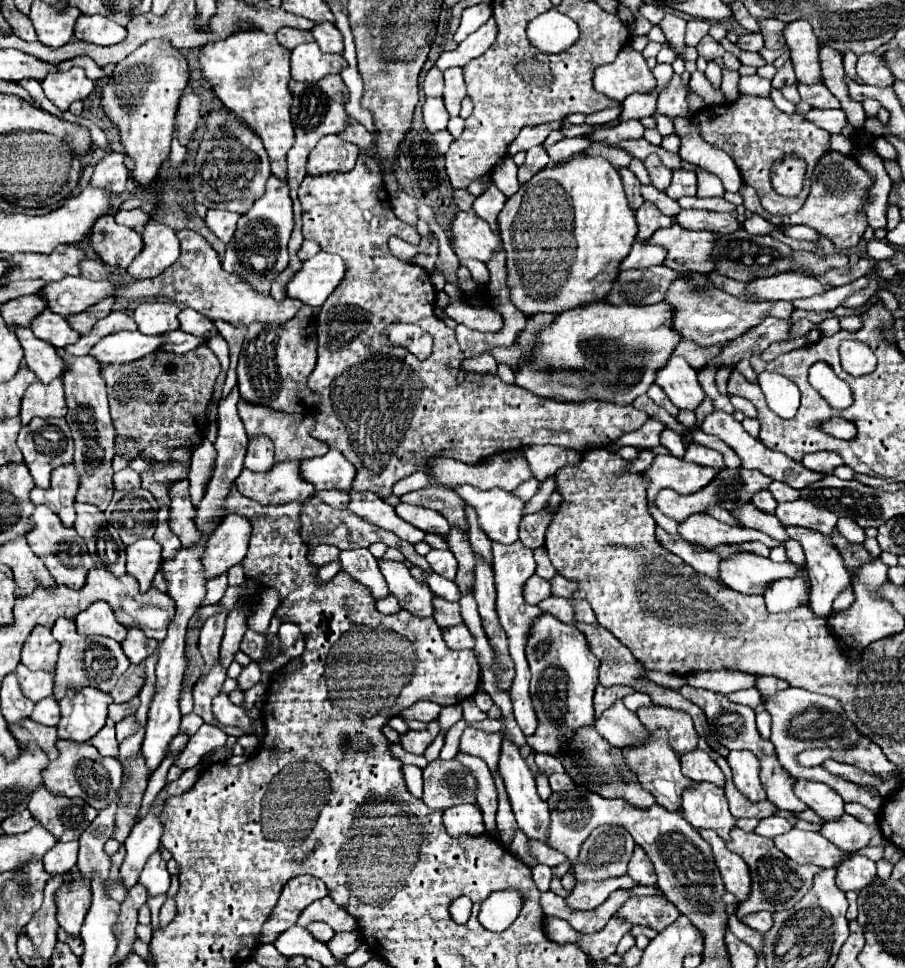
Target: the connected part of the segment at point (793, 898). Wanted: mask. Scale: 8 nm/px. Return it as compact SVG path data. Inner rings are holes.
M733 826L731 830L731 840L727 842L727 848L735 854L739 854L751 872L751 892L747 896L745 902L739 904L737 910L737 918L741 920L747 914L759 912L759 910L769 910L769 912L779 912L779 910L789 910L793 908L809 890L811 880L815 876L815 872L819 872L819 868L807 864L807 866L797 866L793 860L789 860L785 854L781 854L773 840L763 838L755 832L745 832L739 826Z

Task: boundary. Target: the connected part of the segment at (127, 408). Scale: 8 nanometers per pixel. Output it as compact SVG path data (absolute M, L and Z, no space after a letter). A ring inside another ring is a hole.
M199 346L189 354L159 350L139 362L105 364L101 374L107 382L111 418L117 434L137 438L143 448L141 458L155 456L155 460L167 460L167 452L179 448L179 444L195 448L207 434L207 404L219 372L221 364L207 346Z

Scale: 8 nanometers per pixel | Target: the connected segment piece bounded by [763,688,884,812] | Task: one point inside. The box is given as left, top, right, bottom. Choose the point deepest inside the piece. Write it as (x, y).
(801, 719)

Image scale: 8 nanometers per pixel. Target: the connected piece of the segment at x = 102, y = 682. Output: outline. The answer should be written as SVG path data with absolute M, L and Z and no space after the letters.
M59 618L57 624L51 628L51 632L55 640L61 644L57 668L55 668L55 688L53 688L53 698L57 702L67 696L67 690L79 692L81 688L87 688L87 686L93 686L101 692L111 692L117 678L131 664L127 656L123 656L119 642L115 642L113 638L105 638L105 636L81 636L75 630L75 620Z

